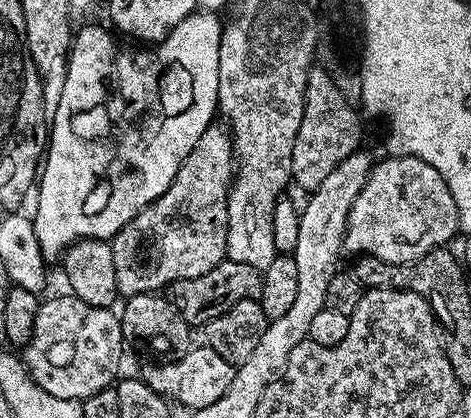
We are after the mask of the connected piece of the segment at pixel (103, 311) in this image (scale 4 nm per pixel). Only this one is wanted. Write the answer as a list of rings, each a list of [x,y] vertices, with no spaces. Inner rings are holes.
[[[65,294],[41,303],[32,336],[22,348],[22,361],[36,386],[54,398],[83,402],[117,383],[124,347],[120,317],[112,308],[90,306]]]

